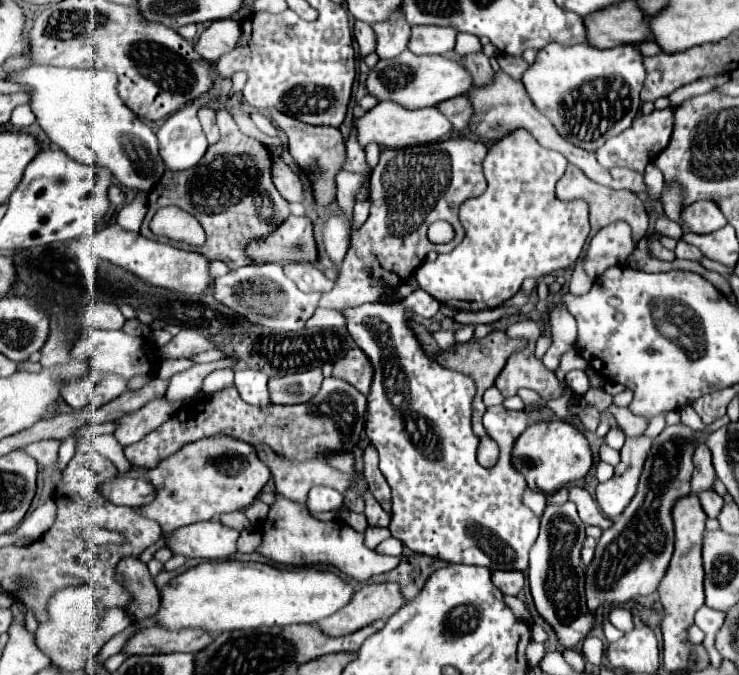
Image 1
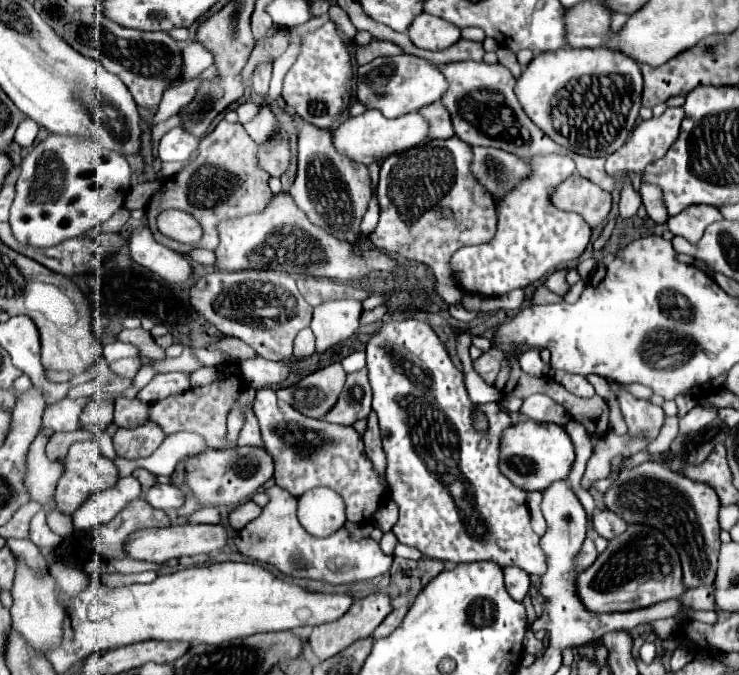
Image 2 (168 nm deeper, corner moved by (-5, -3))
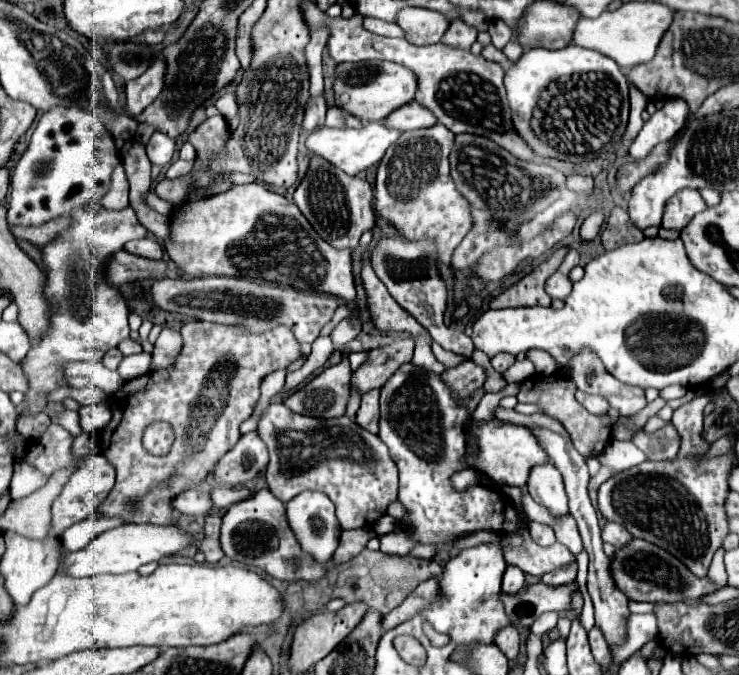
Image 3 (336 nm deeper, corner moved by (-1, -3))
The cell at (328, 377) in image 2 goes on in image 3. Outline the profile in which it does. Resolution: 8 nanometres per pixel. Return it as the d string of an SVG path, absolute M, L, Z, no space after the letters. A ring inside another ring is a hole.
M344 357L340 363L326 367L320 375L284 399L284 405L294 413L310 417L340 417L346 411L350 397L350 361Z

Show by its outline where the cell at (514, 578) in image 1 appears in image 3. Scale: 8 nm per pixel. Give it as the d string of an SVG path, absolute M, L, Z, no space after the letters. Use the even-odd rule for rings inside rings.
M508 567L504 571L504 581L502 581L502 591L508 595L518 593L526 585L526 577L518 567Z

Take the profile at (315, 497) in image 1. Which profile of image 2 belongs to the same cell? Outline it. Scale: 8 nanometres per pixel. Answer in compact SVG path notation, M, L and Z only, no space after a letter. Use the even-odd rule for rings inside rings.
M328 487L306 491L298 497L298 521L308 533L316 537L330 537L346 523L342 497Z

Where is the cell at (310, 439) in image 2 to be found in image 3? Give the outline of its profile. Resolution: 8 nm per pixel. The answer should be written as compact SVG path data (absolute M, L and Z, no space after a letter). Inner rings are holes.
M272 401L262 411L256 431L260 439L266 443L268 453L270 453L266 481L270 479L270 491L282 503L288 503L292 497L296 497L298 493L306 489L322 491L336 505L336 517L340 521L340 527L356 529L356 527L374 525L386 513L388 505L396 501L398 469L394 467L394 461L388 455L388 447L376 435L370 435L366 429L358 427L356 421L348 417L334 417L334 419L306 417L306 415L290 411L280 401Z

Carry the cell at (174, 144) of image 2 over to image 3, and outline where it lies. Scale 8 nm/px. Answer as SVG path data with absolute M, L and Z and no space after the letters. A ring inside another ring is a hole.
M156 131L146 145L146 151L148 151L150 163L162 167L162 165L168 165L172 161L172 155L176 151L176 141L170 139L168 135Z

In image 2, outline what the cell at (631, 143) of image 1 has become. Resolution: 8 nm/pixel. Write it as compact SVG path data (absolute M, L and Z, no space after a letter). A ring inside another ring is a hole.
M674 107L674 109L666 109L660 117L652 117L650 121L642 121L632 131L632 135L628 137L628 141L606 159L606 171L610 175L624 173L624 171L638 171L638 173L642 173L646 169L646 165L650 165L652 161L656 161L656 159L660 159L660 157L666 155L666 151L670 149L670 145L678 137L682 119L684 119L684 109L682 107Z

